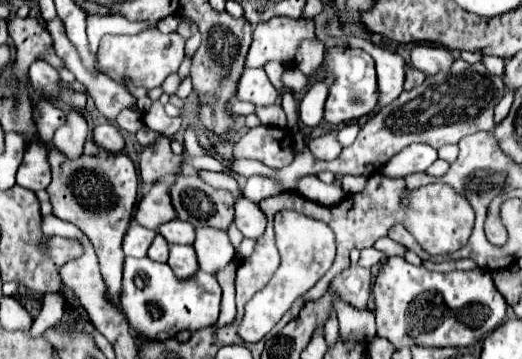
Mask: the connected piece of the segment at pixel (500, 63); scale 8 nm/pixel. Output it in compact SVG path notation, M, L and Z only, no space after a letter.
M484 57L482 63L484 63L484 67L486 67L490 73L494 73L494 75L502 75L502 73L504 73L506 61L500 59L500 57Z

